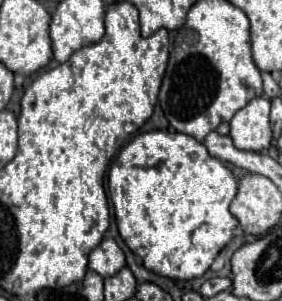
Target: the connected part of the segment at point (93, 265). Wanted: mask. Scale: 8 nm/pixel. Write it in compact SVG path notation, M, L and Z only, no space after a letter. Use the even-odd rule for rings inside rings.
M104 239L90 255L88 255L88 267L92 271L96 271L102 277L110 277L114 273L118 273L118 269L122 269L126 265L124 261L124 253L118 247L118 243L114 239Z

